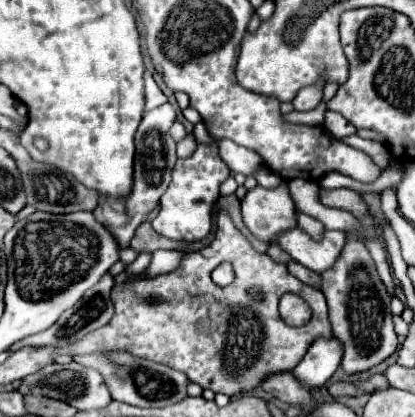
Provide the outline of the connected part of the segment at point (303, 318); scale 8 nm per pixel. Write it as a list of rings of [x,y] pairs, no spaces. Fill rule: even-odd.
[[[284,293],[280,297],[280,315],[288,325],[302,327],[312,317],[312,309],[308,307],[308,303],[302,297],[298,297],[294,293]]]

